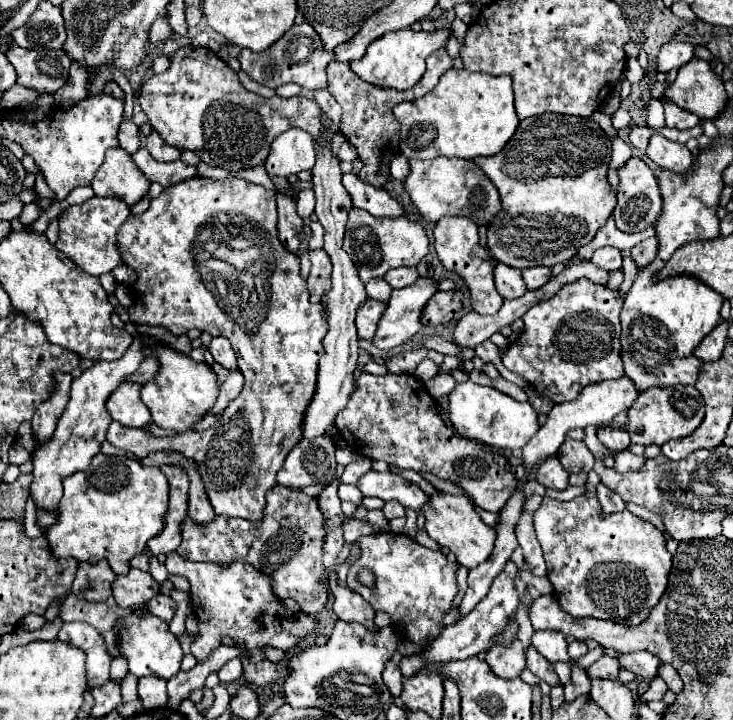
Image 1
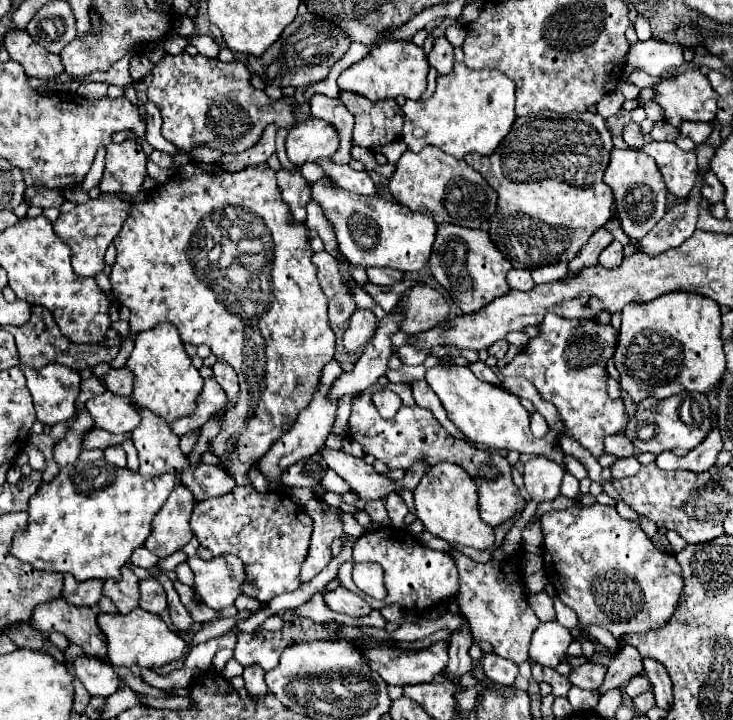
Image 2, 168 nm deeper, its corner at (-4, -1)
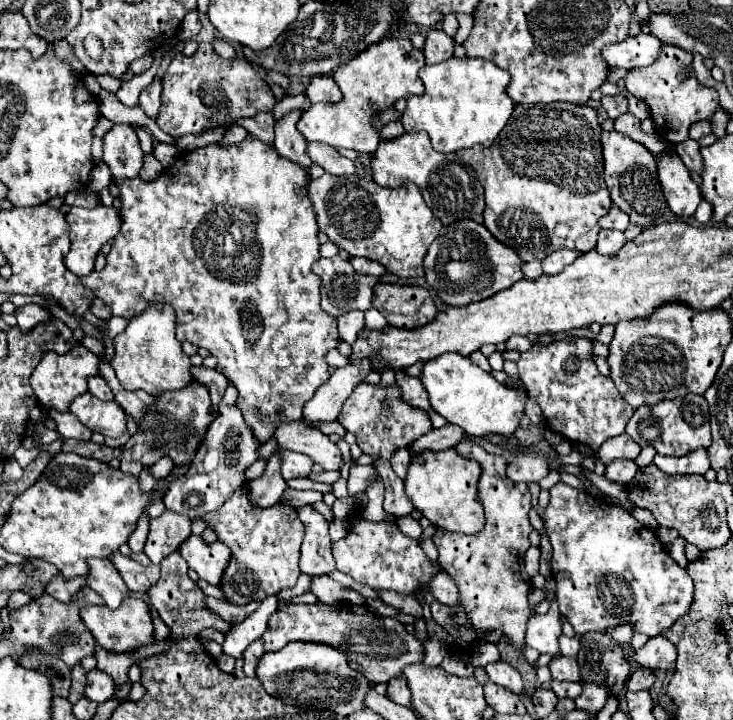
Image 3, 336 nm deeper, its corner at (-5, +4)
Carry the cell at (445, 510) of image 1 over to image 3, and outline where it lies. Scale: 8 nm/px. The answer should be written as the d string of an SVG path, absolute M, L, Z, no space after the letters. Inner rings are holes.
M453 448L433 452L425 450L419 458L415 458L409 466L405 478L405 492L413 506L437 528L449 532L477 534L485 526L483 508L477 498L477 482L481 468L475 460L467 460L459 456Z

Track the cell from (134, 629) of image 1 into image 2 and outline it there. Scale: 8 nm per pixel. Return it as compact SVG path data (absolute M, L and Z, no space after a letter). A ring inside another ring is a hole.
M136 607L128 615L100 613L96 621L98 621L98 627L102 629L102 633L106 635L108 661L112 665L124 665L124 667L136 665L138 669L162 667L174 659L180 659L184 653L184 647L186 647L186 641L182 637L178 637L178 633L170 631L158 615L152 615L140 607Z

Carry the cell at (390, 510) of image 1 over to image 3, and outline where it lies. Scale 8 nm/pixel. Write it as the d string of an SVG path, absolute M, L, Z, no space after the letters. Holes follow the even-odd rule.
M375 460L375 466L377 466L377 470L381 474L381 480L385 484L385 502L383 502L385 512L389 512L395 518L409 516L411 510L413 510L413 504L405 496L405 484L403 484L403 480L395 476L395 472L391 470L389 462Z

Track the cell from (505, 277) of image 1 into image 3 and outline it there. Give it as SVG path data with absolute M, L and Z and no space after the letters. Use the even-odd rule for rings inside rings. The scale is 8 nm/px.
M527 262L527 264L523 264L521 266L521 270L523 270L523 278L525 280L535 280L535 278L539 278L541 274L543 274L543 270L541 270L541 262Z

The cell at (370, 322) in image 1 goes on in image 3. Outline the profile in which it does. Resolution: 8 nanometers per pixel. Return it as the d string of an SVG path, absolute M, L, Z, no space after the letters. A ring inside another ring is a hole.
M353 310L349 314L343 314L337 318L337 328L339 328L339 338L347 344L353 344L357 340L359 332L365 328L365 316L361 310Z

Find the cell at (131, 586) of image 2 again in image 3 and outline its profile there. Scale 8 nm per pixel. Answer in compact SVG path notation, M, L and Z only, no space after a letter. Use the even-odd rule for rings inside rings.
M93 558L89 560L89 576L87 576L87 586L93 588L109 608L119 608L125 598L131 596L129 588L125 588L125 582L121 580L121 574L117 568L113 568L111 560L101 560Z

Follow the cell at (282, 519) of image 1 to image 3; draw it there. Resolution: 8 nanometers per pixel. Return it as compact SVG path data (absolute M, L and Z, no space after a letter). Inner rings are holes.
M245 484L245 488L239 488L229 500L225 500L225 504L217 512L207 512L207 516L203 516L201 520L205 520L205 524L211 530L215 530L219 540L231 548L231 562L221 580L221 590L227 594L231 604L243 606L243 604L249 604L251 600L261 602L267 596L273 596L283 588L295 586L295 582L301 574L299 572L299 548L303 542L305 528L293 506L289 506L285 502L277 502L275 506L269 506L269 508L257 508L249 500L249 486Z

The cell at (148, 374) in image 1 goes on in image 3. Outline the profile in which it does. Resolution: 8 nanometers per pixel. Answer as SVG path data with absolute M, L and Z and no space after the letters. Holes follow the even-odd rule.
M99 374L89 378L89 392L93 396L97 396L99 400L113 400L113 392L111 392L107 380L103 380L103 376L99 376Z

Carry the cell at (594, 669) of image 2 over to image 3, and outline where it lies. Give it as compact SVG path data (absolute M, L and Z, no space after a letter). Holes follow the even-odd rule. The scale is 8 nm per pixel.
M565 656L553 658L551 664L549 664L549 668L551 668L553 678L557 678L557 680L581 682L581 670L579 670L577 658L565 658Z

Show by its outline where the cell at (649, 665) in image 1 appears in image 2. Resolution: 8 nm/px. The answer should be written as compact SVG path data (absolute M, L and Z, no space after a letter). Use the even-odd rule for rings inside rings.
M624 645L620 655L608 665L608 671L606 671L606 677L604 677L606 681L596 689L596 693L604 695L610 689L624 687L628 683L628 679L636 677L638 673L642 673L640 653L632 645Z

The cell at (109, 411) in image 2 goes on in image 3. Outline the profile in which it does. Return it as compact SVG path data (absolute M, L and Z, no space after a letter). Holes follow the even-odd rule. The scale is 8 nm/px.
M85 392L73 400L69 410L87 428L91 428L93 432L101 432L103 436L119 438L127 432L127 414L115 400L103 402L97 400L93 394Z

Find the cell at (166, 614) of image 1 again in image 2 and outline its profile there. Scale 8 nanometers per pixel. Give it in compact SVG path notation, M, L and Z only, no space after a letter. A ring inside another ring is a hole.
M150 577L150 579L140 579L140 607L150 611L150 613L156 613L160 615L168 603L166 603L166 591L162 589L162 585Z

